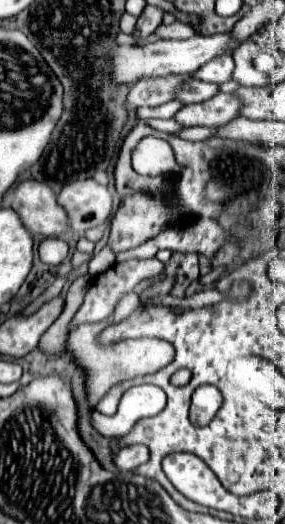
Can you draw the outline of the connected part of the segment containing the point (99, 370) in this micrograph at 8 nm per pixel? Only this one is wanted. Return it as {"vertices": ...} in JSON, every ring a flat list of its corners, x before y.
{"vertices":[[128,292,124,296,124,300,118,300,112,316,108,316,106,320,94,322,94,324,79,325,69,334,68,350,72,360,76,362,76,366,80,366,84,370,86,376,86,398,90,402,90,406,96,406,96,402,112,388,118,386,120,382,126,382,128,378,136,378,136,376,146,376,146,374,154,374,158,372,162,366,168,366,174,360,174,346,170,346,166,340,160,338,142,338,142,340,124,340,118,342,114,346,98,346,98,334,111,324,122,322,122,318,126,318,134,308,138,306,138,296,134,292]]}

